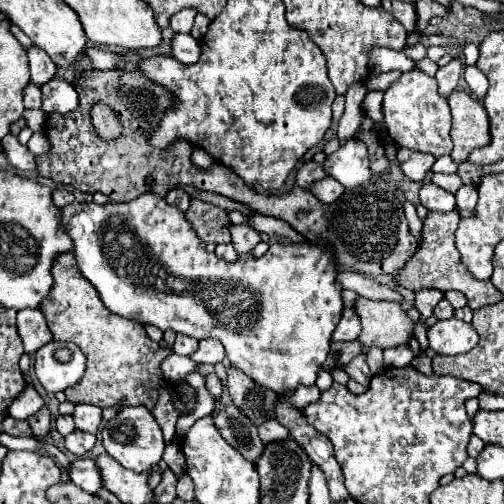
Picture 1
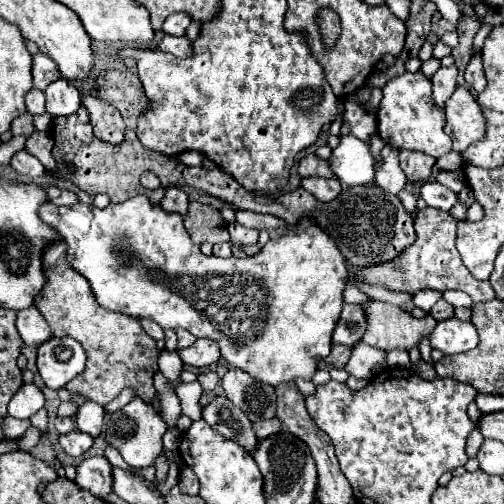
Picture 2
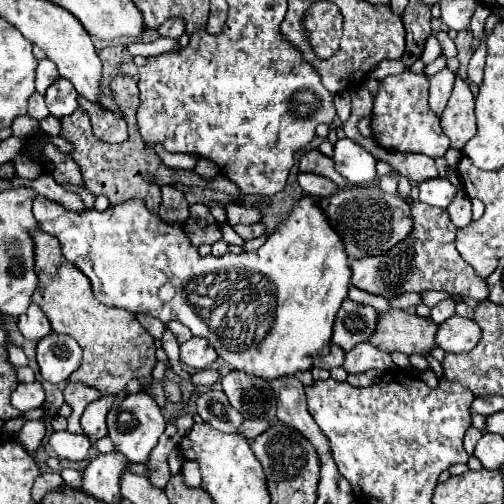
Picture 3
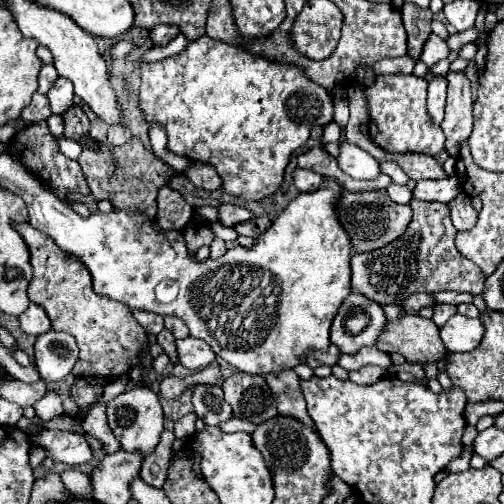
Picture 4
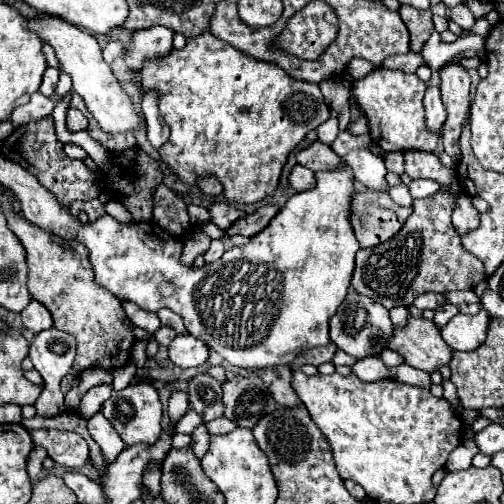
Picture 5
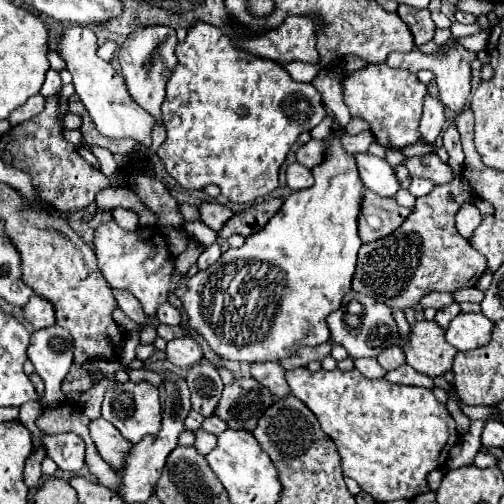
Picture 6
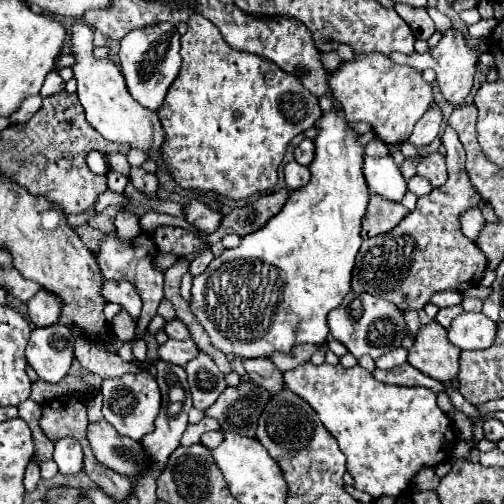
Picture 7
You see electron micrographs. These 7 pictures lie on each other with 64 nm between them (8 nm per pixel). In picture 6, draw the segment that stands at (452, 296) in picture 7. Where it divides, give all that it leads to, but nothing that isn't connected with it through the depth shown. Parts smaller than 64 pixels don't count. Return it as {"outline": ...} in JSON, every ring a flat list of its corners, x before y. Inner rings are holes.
{"outline":[[430,292,420,300,420,308,436,308,436,310,440,310,440,308,444,308,448,304,452,304,452,294,448,294,448,292]]}

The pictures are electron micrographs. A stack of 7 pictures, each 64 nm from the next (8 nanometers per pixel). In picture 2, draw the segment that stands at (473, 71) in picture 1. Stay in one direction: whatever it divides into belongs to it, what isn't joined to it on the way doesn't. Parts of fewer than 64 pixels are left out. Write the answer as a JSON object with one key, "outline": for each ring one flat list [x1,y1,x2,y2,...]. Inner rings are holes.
{"outline":[[480,54,474,56,466,70,464,70,464,80,472,86,472,90,476,94,480,94,484,88,486,88,486,76,484,76,484,68,482,68,482,60,480,60]]}

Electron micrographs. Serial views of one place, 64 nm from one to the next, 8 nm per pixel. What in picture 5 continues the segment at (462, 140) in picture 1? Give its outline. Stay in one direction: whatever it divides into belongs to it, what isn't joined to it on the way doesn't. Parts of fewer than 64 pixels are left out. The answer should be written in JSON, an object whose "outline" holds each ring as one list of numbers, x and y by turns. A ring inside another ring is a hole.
{"outline":[[450,64,440,70,440,90,442,100,448,112,448,118,442,128,444,152,450,154,456,162,460,160,458,140,464,124,470,120,470,76,458,64]]}

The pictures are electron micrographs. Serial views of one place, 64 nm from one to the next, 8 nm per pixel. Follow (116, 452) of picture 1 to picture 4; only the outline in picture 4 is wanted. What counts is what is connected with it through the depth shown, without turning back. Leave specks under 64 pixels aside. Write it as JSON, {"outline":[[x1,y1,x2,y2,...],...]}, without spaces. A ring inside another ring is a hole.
{"outline":[[136,386,136,388,130,388,128,392,122,392,108,406,108,426,112,428,122,450,140,452,142,456,148,456,156,448,160,434,164,430,162,406,160,406,158,396,150,388,144,388,144,386]]}

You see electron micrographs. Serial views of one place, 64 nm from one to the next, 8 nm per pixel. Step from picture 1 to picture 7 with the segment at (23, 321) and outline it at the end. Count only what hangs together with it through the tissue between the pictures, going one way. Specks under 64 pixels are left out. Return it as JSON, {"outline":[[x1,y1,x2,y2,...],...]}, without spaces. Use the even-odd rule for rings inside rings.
{"outline":[[40,290,32,296,32,300,26,302,28,308,28,320,40,328,40,326,52,326,58,322,60,316,60,300,56,296]]}

